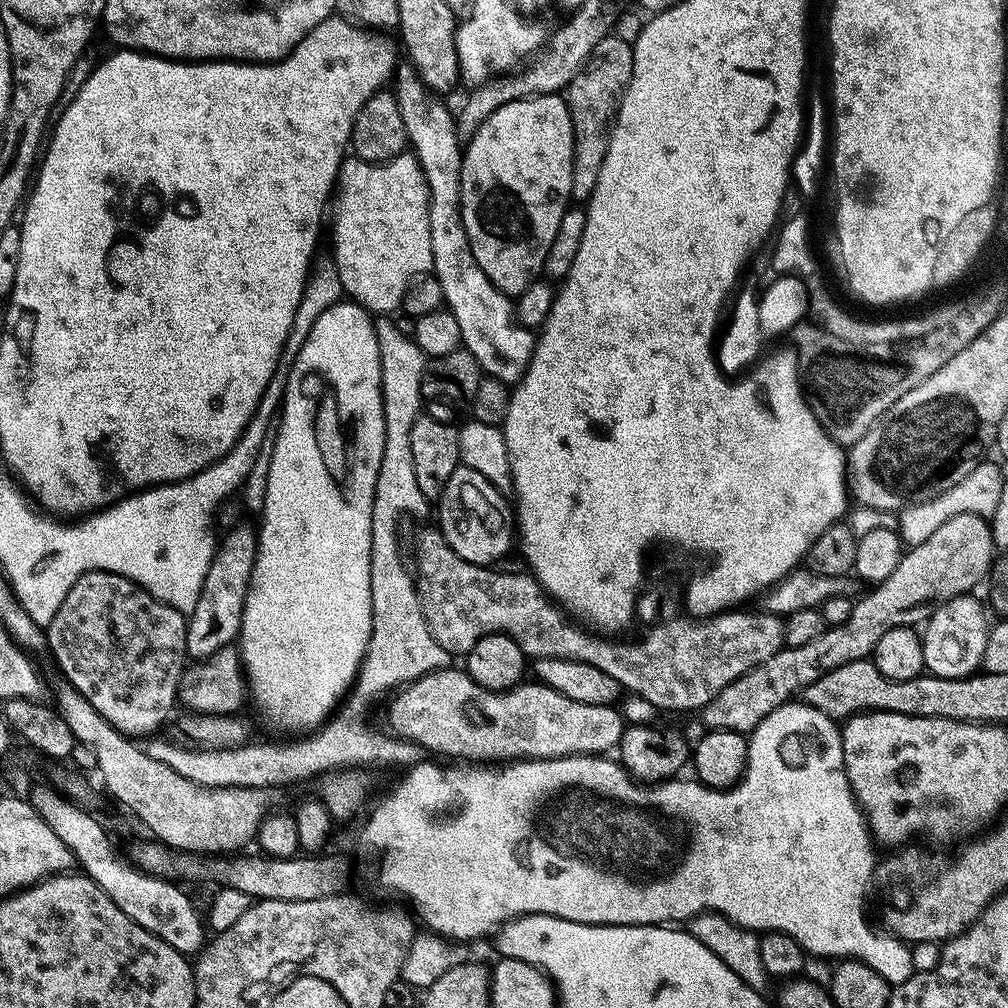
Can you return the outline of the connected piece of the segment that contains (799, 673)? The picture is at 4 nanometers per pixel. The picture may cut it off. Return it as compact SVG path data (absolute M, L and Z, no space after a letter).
M954 514L954 518L943 522L926 542L909 547L898 566L894 566L894 574L853 603L846 622L825 627L824 632L806 642L806 646L781 648L766 662L754 666L754 670L730 682L730 686L726 686L726 690L702 710L703 727L722 732L752 733L771 712L789 703L795 692L796 695L803 693L806 686L818 682L822 674L846 666L846 662L869 659L886 630L894 630L903 624L919 625L927 621L939 604L971 593L972 583L991 573L992 552L996 551L991 523L984 516Z

